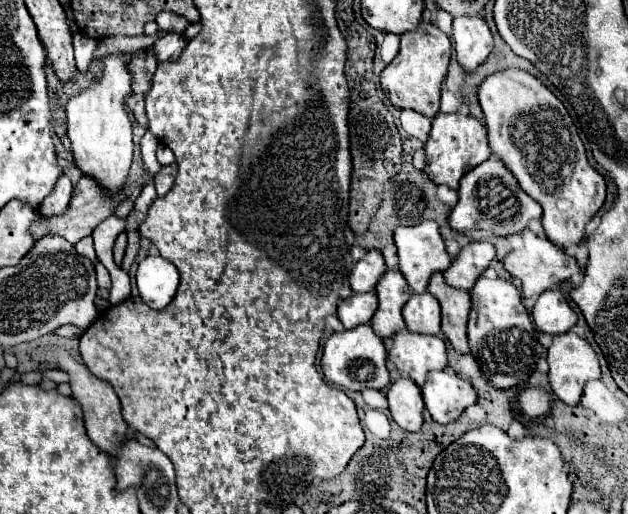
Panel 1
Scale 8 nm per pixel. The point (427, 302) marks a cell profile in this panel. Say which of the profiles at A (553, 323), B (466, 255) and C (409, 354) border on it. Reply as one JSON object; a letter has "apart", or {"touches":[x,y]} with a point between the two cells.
{"A":"apart","B":"apart","C":{"touches":[422,334]}}

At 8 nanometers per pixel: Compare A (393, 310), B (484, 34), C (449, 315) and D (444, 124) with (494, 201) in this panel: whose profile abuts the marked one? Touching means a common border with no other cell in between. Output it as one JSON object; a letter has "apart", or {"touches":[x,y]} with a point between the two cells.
{"A":"apart","B":"apart","C":"apart","D":{"touches":[469,170]}}

